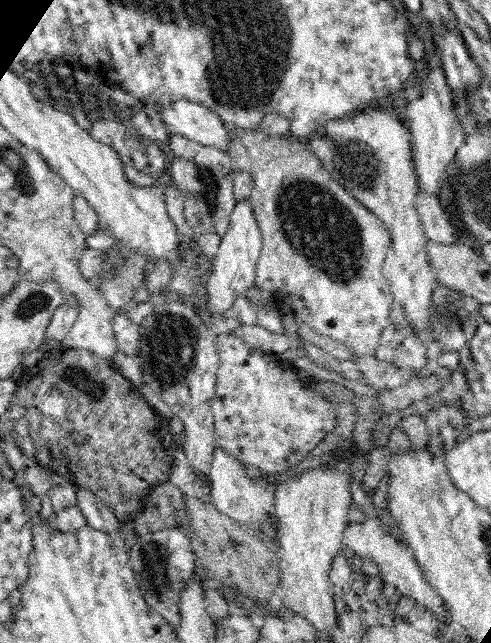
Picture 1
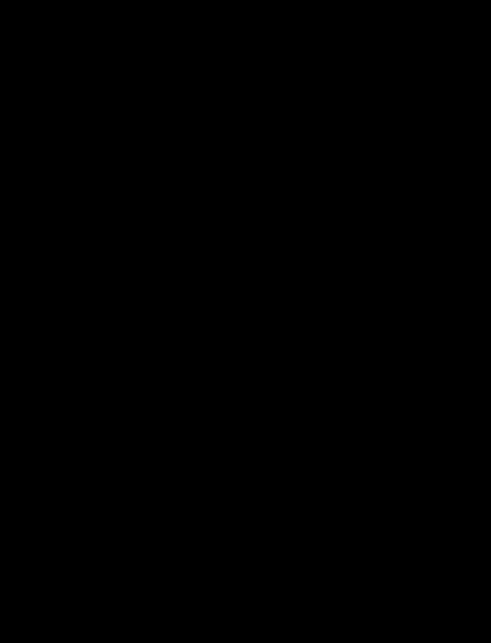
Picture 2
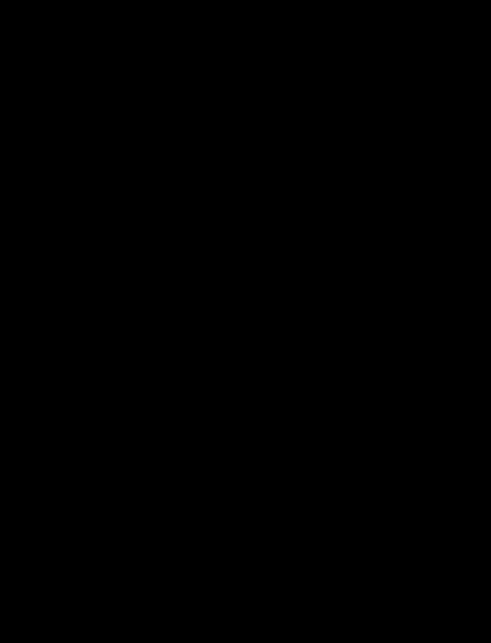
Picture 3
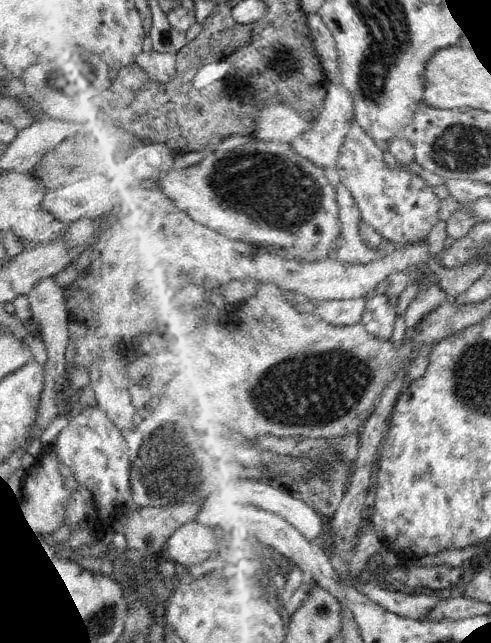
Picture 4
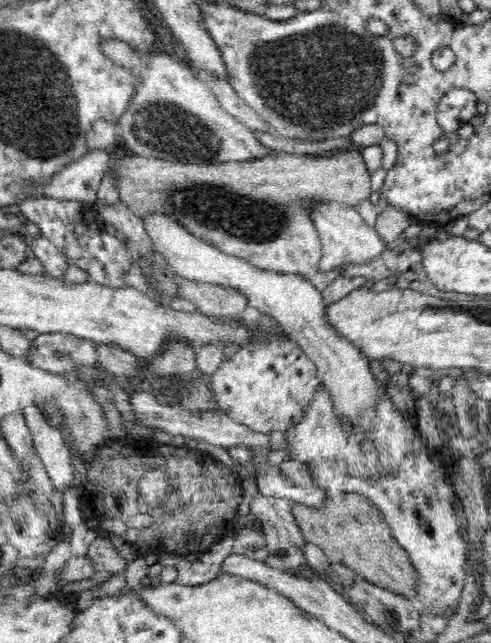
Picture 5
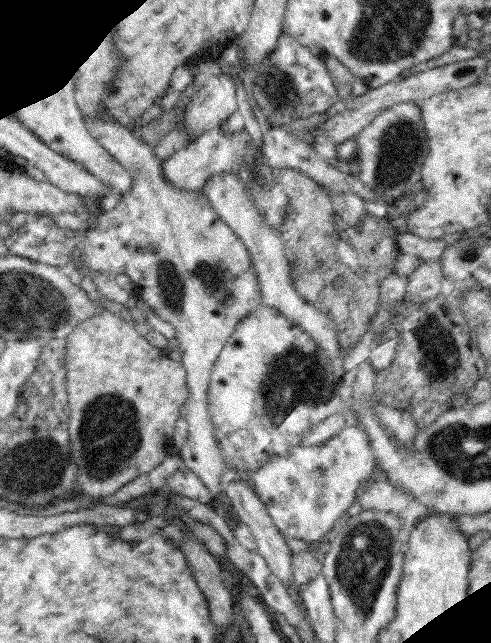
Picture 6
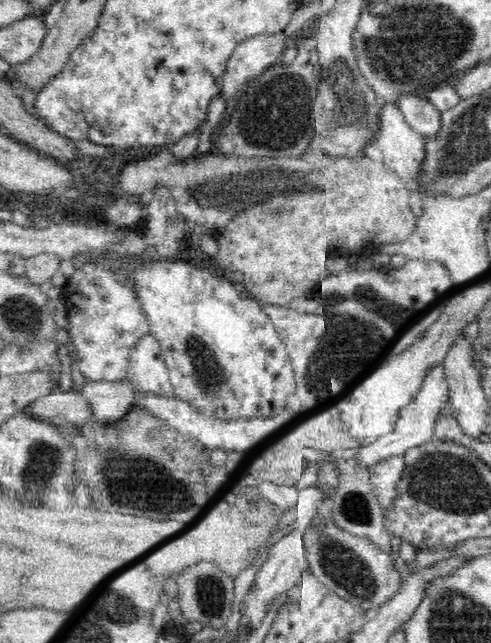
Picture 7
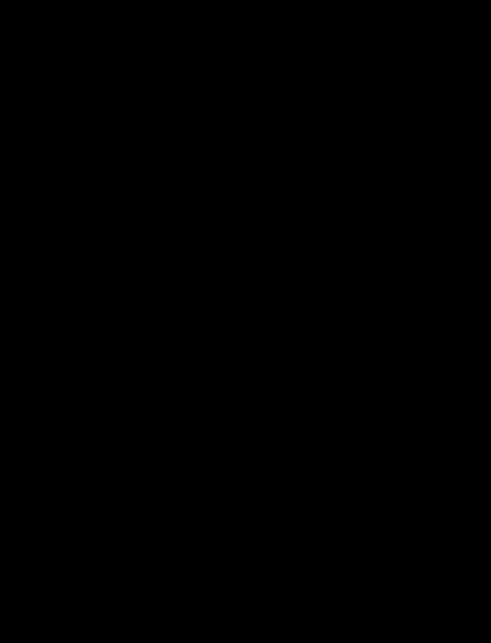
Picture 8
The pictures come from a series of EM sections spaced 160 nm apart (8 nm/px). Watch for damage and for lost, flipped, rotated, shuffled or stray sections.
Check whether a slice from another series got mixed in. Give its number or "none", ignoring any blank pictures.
none

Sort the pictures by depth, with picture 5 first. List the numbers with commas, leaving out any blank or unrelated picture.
5, 1, 4, 6, 7

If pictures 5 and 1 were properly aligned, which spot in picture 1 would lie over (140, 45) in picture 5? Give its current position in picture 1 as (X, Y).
(380, 69)

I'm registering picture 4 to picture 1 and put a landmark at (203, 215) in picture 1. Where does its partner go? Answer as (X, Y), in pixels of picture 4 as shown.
(381, 279)

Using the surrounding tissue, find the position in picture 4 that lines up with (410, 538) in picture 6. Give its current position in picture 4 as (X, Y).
(458, 108)

